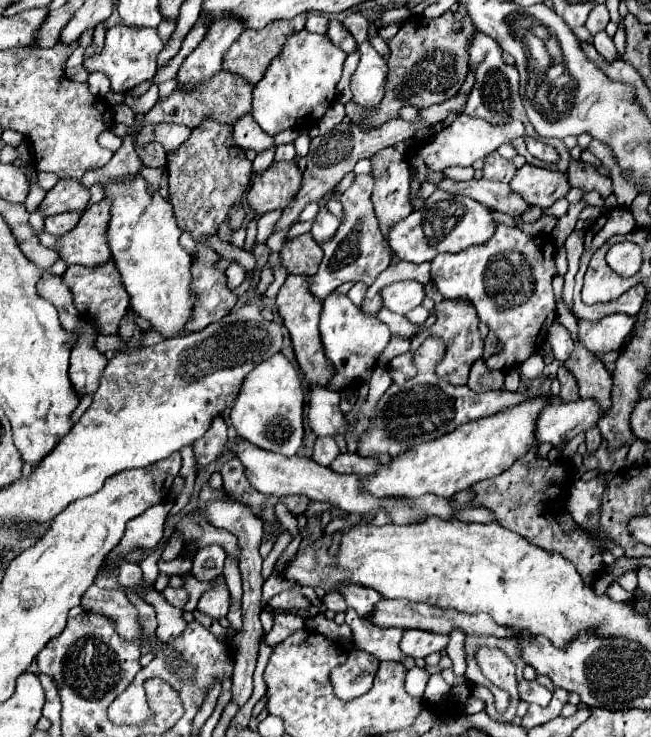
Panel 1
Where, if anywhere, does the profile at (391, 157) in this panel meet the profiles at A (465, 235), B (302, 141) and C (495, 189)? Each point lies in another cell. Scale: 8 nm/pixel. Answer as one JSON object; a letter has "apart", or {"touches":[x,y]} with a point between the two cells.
{"A":{"touches":[391,225]},"B":"apart","C":"apart"}

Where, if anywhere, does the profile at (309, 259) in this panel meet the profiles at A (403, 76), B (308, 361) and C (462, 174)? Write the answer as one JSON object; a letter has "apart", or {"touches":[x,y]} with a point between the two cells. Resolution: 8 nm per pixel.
{"A":"apart","B":{"touches":[299,274]},"C":"apart"}

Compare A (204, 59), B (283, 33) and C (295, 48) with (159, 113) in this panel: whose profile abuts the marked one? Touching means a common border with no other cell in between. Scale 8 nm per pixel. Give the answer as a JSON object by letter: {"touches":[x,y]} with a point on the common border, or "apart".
{"A":{"touches":[199,82]},"B":{"touches":[239,74]},"C":{"touches":[251,98]}}

